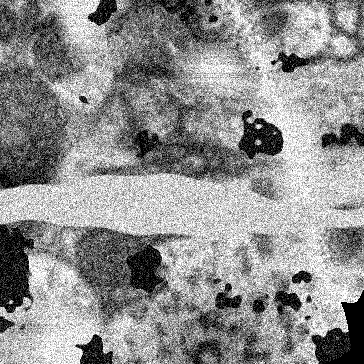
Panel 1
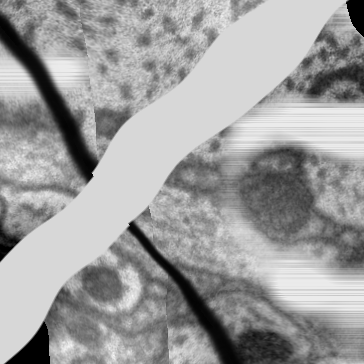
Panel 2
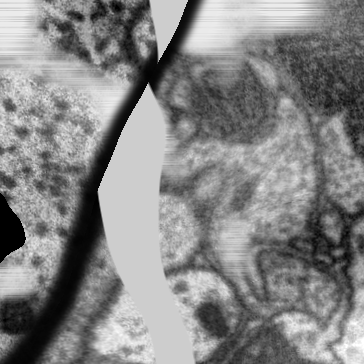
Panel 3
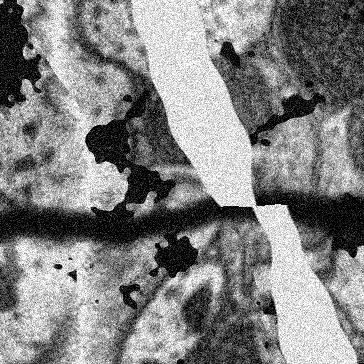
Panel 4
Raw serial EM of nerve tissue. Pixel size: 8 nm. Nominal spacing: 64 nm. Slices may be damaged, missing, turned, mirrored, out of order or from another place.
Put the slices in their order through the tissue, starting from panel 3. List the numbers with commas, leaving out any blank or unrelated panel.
3, 4, 1, 2

